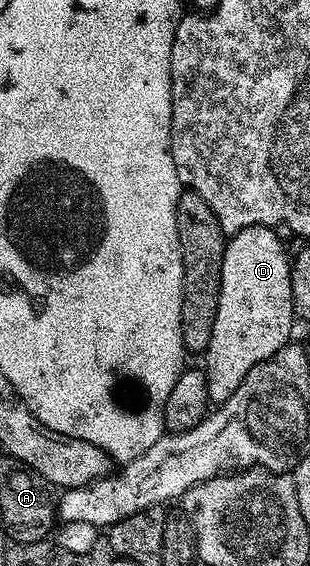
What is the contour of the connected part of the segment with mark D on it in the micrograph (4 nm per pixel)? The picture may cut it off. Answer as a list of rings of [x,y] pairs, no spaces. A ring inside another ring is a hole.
[[[251,226],[242,228],[242,232],[231,235],[224,247],[222,260],[222,288],[218,296],[218,316],[214,316],[214,336],[202,355],[204,375],[208,378],[208,397],[219,404],[230,400],[238,384],[246,380],[246,372],[254,364],[262,364],[274,356],[284,346],[289,345],[294,323],[292,308],[292,263],[290,254],[284,251],[284,242],[271,226]]]

